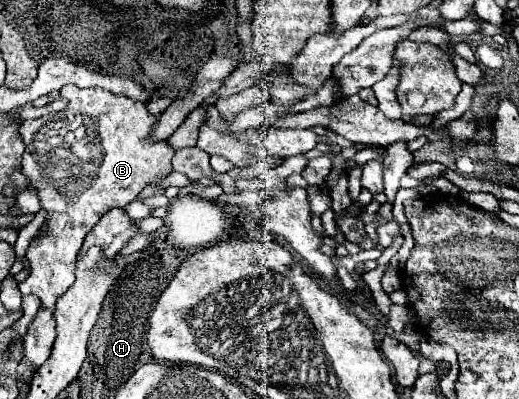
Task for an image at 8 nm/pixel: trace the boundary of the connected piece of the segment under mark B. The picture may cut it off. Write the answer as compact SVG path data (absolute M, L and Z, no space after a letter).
M64 86L60 96L68 102L66 108L70 112L78 112L80 116L90 116L98 124L98 148L102 148L102 164L98 164L98 176L94 176L94 184L86 188L86 192L74 192L74 196L62 196L34 164L34 156L24 152L22 156L22 172L30 182L30 188L36 190L38 200L46 212L44 220L44 234L36 234L26 250L26 258L32 266L30 276L20 282L20 292L24 296L34 294L40 298L40 312L28 324L28 332L24 336L24 360L18 366L18 374L22 378L30 378L30 366L42 366L46 356L50 356L50 344L54 344L54 304L58 296L62 296L74 284L74 264L76 254L86 238L86 234L96 226L96 222L110 210L110 208L124 208L130 204L140 190L154 180L154 176L168 176L172 172L172 156L174 150L166 142L150 144L146 138L150 136L152 124L158 120L156 116L148 114L142 102L130 100L126 96L112 94L102 88L78 88L78 86Z

